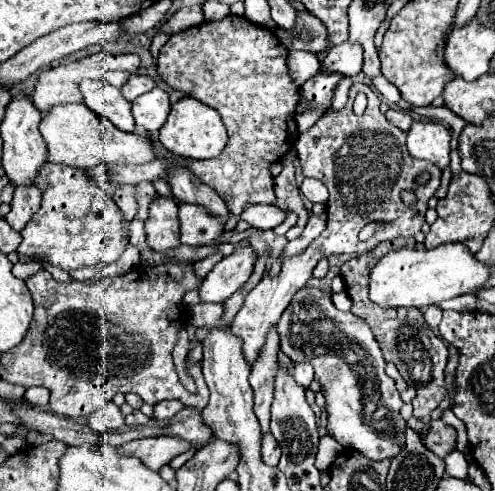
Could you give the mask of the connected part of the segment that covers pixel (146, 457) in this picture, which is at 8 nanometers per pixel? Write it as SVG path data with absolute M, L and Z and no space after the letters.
M152 436L124 444L126 454L140 458L152 470L160 470L164 464L170 464L174 456L196 448L196 444L188 444L178 436Z

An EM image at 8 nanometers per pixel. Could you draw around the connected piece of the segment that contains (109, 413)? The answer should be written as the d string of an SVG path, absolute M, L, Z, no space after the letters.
M108 402L106 406L102 406L98 412L90 414L88 418L88 426L92 430L96 430L102 436L108 436L108 432L114 432L118 428L124 426L124 416L120 412L120 408L114 402Z

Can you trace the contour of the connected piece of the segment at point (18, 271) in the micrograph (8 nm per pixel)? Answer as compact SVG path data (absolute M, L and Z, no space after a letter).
M16 262L14 268L12 268L14 276L16 276L16 278L22 278L22 280L34 276L34 274L40 272L40 270L42 270L42 264L40 264L40 262Z

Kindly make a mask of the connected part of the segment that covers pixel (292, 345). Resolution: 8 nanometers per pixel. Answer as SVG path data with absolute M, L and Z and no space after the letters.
M302 288L296 292L292 302L284 310L278 322L278 334L280 334L280 350L292 362L308 362L314 366L316 380L324 388L322 394L326 398L326 408L328 408L328 432L344 448L354 448L372 462L398 456L406 440L406 420L402 420L400 416L400 406L404 402L394 386L394 380L384 372L386 362L368 324L358 316L354 316L352 312L340 312L332 304L330 294L318 288Z

